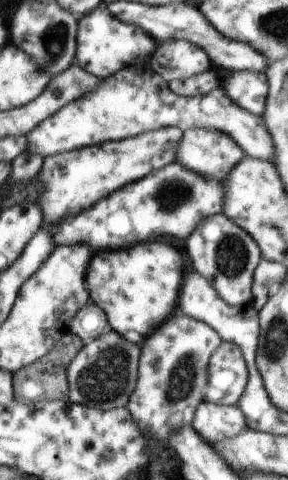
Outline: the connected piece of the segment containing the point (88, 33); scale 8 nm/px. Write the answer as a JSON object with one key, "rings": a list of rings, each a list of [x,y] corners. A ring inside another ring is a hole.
{"rings":[[[102,1],[98,8],[78,20],[76,33],[77,50],[75,62],[86,72],[99,79],[116,74],[121,68],[129,67],[141,60],[149,59],[157,50],[158,42],[143,28],[118,20],[110,14],[108,4]]]}

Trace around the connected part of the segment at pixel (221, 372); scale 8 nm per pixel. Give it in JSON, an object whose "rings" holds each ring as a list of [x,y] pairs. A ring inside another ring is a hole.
{"rings":[[[223,341],[208,362],[204,401],[221,406],[238,405],[248,379],[248,367],[242,351],[237,344]]]}

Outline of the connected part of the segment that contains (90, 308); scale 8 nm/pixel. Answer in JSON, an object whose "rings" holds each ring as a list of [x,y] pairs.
{"rings":[[[88,302],[73,316],[69,332],[78,336],[85,345],[96,340],[104,332],[106,325],[108,321],[104,311],[93,302]]]}

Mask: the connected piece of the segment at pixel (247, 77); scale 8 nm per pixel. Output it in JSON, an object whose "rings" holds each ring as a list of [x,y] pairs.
{"rings":[[[234,71],[221,82],[221,86],[234,104],[256,116],[264,114],[265,100],[269,93],[265,72]]]}

